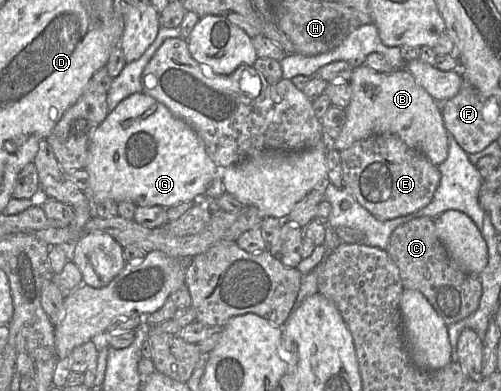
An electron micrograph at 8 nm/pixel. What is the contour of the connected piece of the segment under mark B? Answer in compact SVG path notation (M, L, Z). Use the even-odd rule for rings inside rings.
M362 65L354 68L349 83L352 96L346 108L346 123L339 136L330 141L330 146L341 151L371 135L390 134L424 154L436 166L446 160L449 144L442 112L437 101L417 84L408 70L380 73Z

